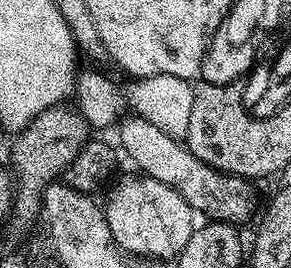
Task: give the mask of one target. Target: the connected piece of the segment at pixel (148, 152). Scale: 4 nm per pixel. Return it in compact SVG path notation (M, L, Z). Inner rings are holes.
M129 115L117 127L119 139L128 157L140 168L142 174L164 184L171 185L185 199L194 212L204 211L205 217L212 221L221 221L238 226L239 221L251 217L251 200L255 193L251 190L252 182L245 177L232 177L193 156L186 146L162 133L147 120Z

